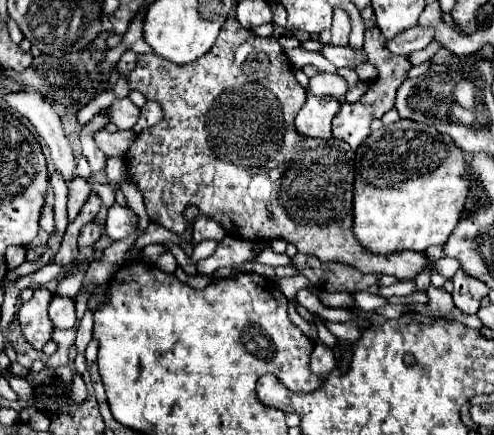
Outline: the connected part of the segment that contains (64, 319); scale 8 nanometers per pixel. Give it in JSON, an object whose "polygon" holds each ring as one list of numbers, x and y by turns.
{"polygon":[[55,295,49,305,49,317,55,329,71,329,75,325,75,301]]}

